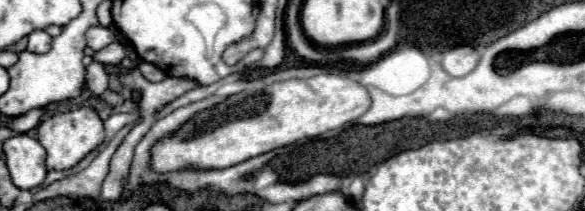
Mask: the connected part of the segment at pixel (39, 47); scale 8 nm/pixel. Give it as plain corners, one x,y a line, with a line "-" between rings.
35,30
27,38
29,38
29,44
27,44
29,52
43,54
43,52
47,52
51,48
51,36
45,30

